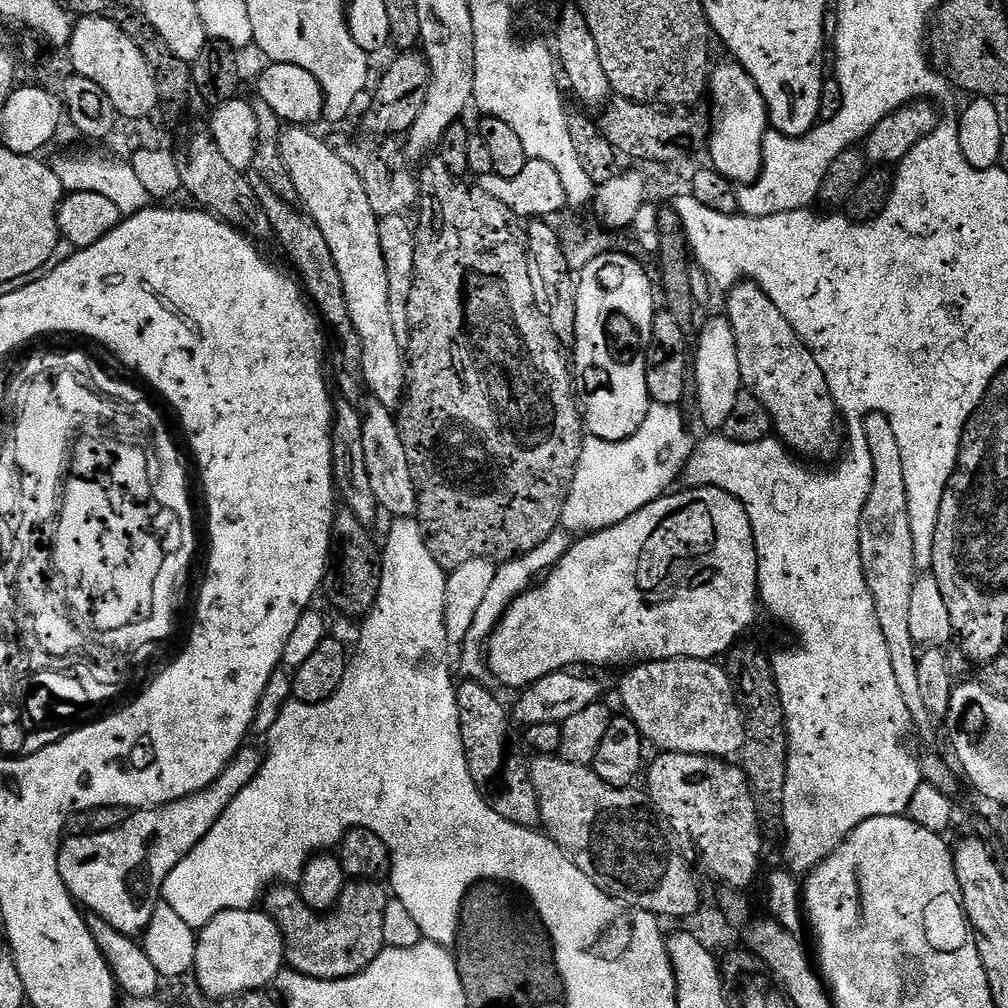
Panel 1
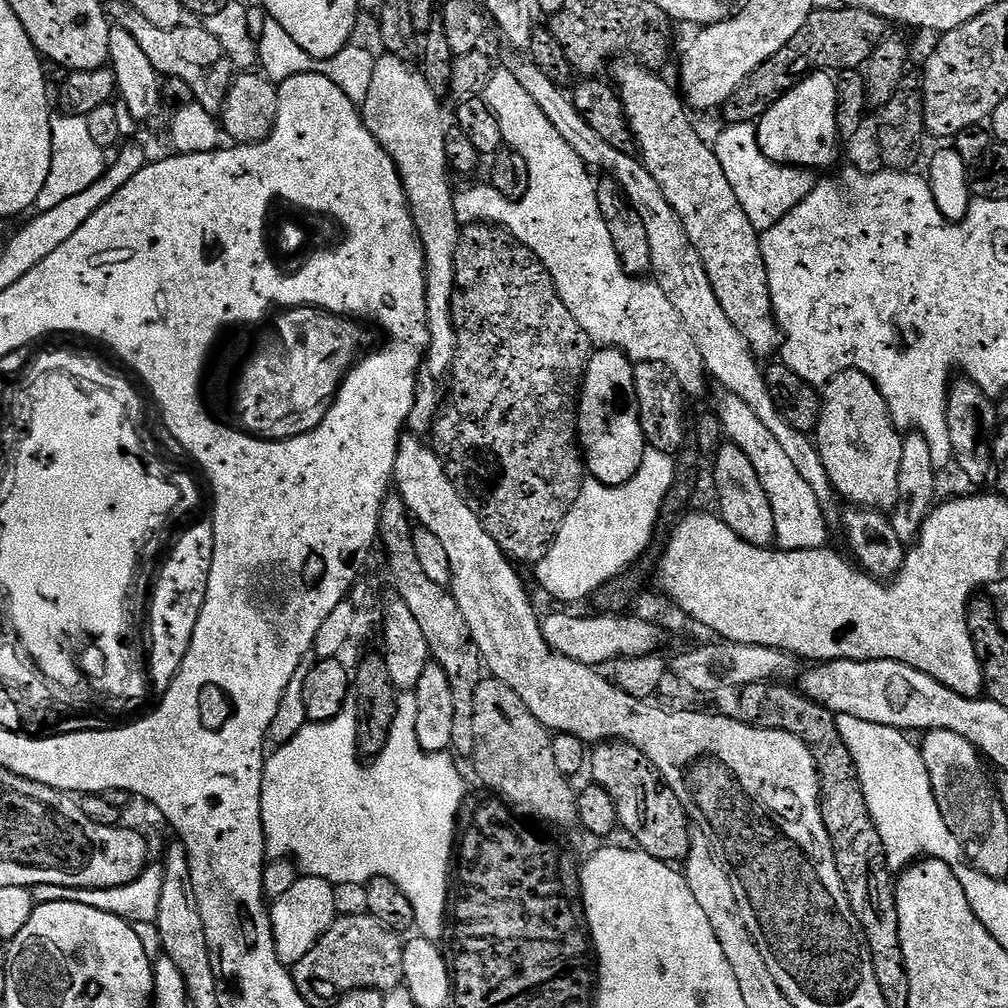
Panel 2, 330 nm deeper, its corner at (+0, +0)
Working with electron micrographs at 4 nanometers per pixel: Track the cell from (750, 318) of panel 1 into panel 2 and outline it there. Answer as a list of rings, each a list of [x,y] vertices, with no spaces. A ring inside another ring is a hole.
[[[624,58],[617,64],[620,65],[616,68],[614,87],[620,94],[639,159],[644,161],[646,170],[654,174],[658,186],[662,186],[666,202],[674,206],[674,214],[678,214],[686,230],[686,238],[690,238],[694,250],[698,250],[698,258],[702,258],[702,266],[706,266],[706,278],[710,278],[710,286],[714,286],[714,295],[718,297],[718,303],[722,305],[722,310],[726,310],[726,318],[734,322],[734,330],[738,330],[738,334],[746,338],[750,350],[756,357],[775,357],[780,351],[782,337],[770,302],[770,282],[766,278],[766,266],[760,249],[761,233],[756,232],[754,226],[750,226],[750,218],[746,218],[742,206],[738,203],[730,181],[726,179],[726,174],[722,170],[722,162],[718,162],[713,145],[709,141],[707,144],[700,137],[699,130],[692,125],[692,120],[688,117],[689,109],[681,93],[673,85],[672,89],[660,74],[644,67],[635,59]]]

